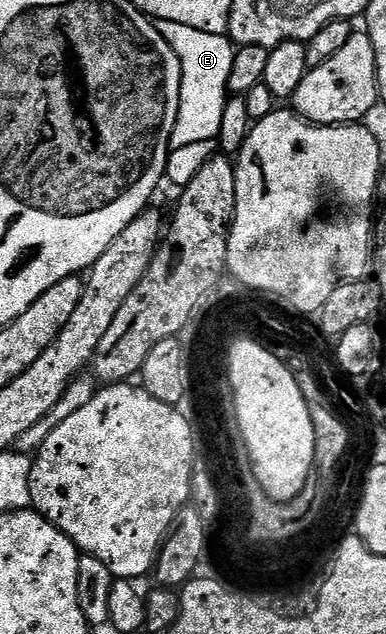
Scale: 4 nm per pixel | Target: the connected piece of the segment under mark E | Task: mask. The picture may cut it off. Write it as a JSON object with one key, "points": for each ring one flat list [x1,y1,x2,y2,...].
{"points":[[166,19,156,20,154,24,159,34,175,50,181,68,179,114,169,139,170,149,216,138,219,127,222,126,223,110,229,99,229,80,236,52,233,42,228,35,208,34,195,27]]}

